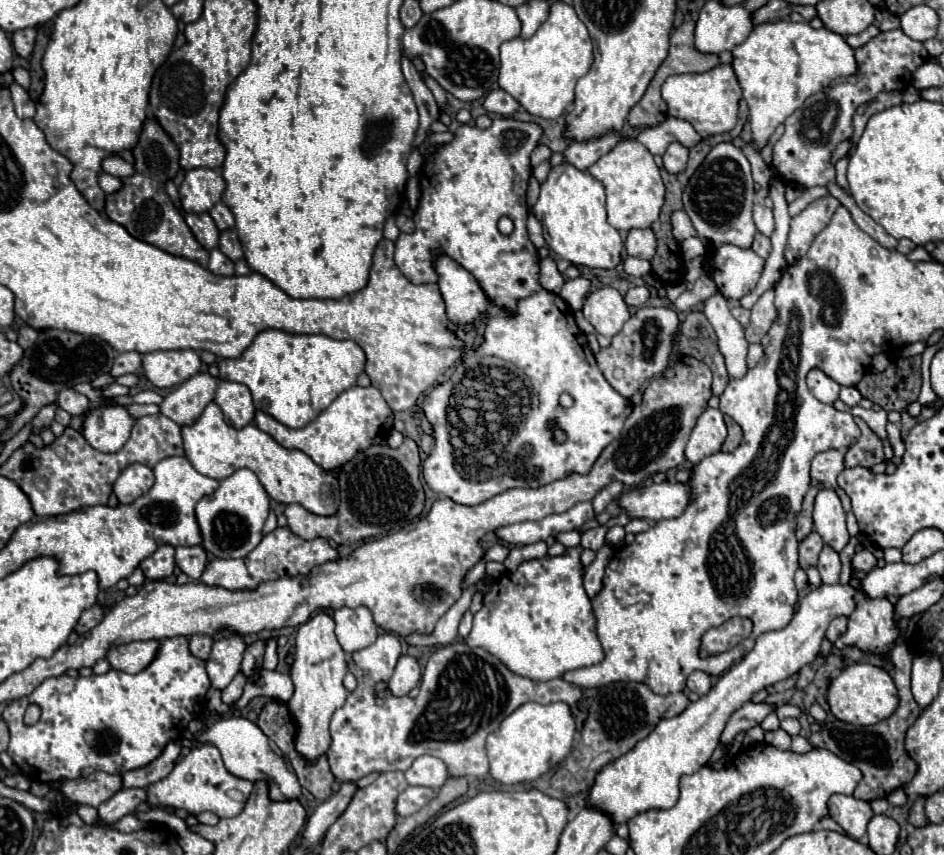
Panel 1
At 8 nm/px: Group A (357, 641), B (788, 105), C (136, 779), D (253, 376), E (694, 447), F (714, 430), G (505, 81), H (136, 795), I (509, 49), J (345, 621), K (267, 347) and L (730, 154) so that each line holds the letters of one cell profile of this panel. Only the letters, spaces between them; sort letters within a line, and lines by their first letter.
A J
B
C
D K
E F
G I
H
L

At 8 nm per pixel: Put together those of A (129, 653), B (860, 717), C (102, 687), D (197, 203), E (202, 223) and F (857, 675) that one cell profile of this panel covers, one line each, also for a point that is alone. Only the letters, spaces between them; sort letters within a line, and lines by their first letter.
A
B F
C
D
E

